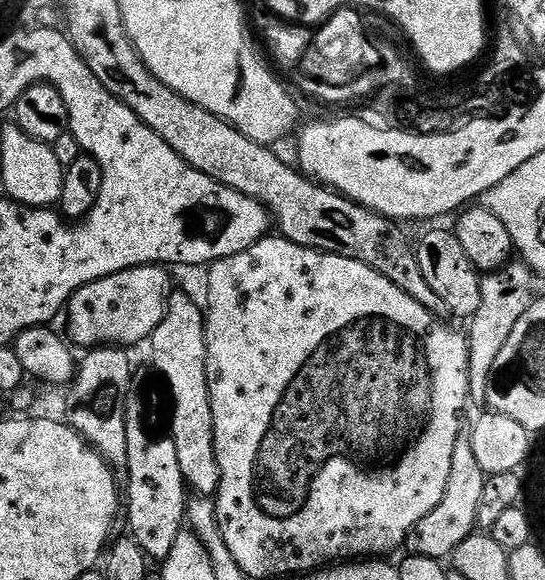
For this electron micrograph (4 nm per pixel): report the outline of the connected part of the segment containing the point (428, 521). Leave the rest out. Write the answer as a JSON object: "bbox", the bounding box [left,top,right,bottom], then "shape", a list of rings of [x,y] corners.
{"bbox":[404,434,485,561],"shape":[[[463,434],[455,442],[455,454],[451,458],[451,478],[447,478],[443,502],[439,502],[439,506],[435,506],[435,510],[431,510],[427,518],[419,518],[417,525],[407,534],[404,551],[411,556],[448,561],[453,551],[478,531],[479,501],[483,495],[485,478],[485,471],[479,467],[475,458],[475,450],[471,450],[469,437]]]}

